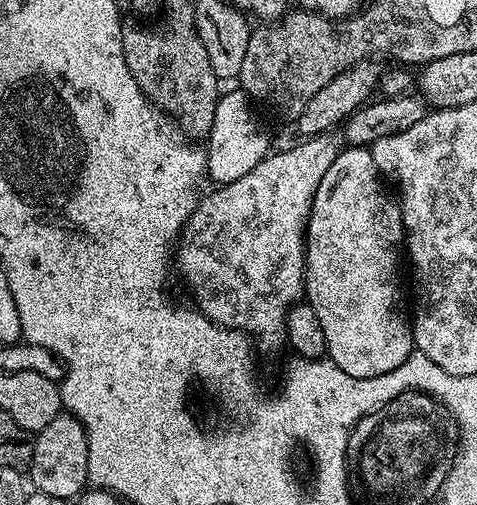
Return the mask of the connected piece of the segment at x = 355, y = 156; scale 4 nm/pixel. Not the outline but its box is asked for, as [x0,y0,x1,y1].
[304,146,415,378]

